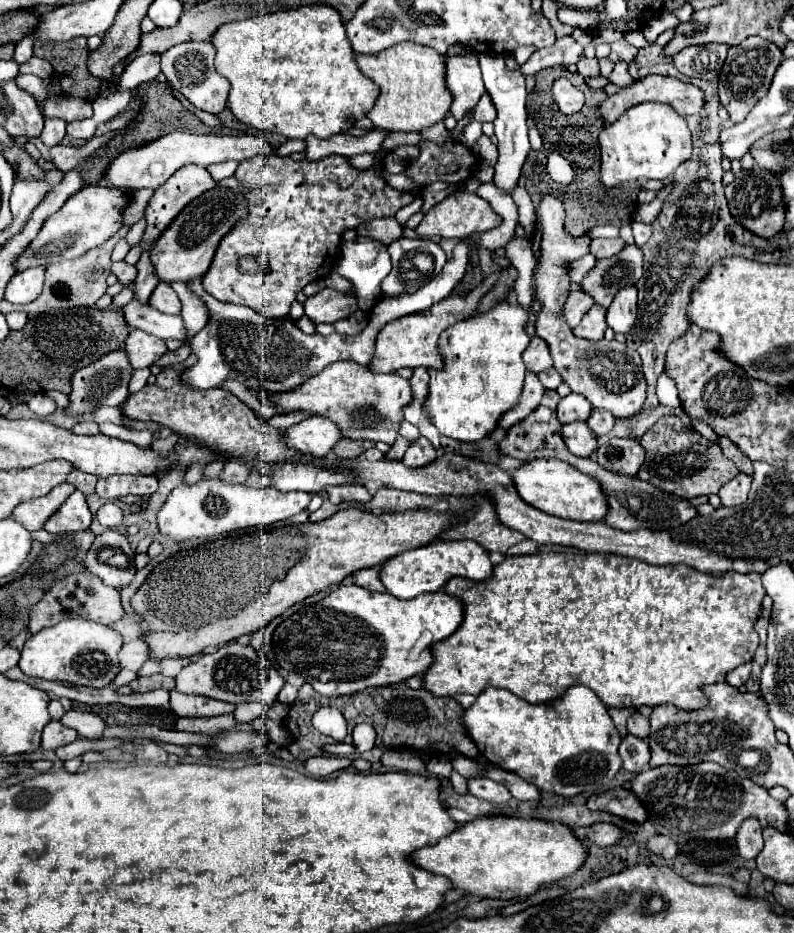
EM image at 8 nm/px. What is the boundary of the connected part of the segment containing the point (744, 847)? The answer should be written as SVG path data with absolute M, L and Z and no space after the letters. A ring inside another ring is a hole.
M747 818L737 830L735 836L739 854L743 858L757 858L757 854L763 850L763 826L757 818Z

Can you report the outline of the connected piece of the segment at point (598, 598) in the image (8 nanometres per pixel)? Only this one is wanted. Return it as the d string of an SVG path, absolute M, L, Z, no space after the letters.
M525 554L525 556L505 556L501 564L493 568L493 574L487 580L475 582L469 578L451 578L445 588L447 594L455 594L465 604L465 618L457 632L453 636L433 644L433 664L427 670L425 686L435 696L455 696L455 694L479 694L485 686L499 686L505 690L511 690L515 696L539 704L553 698L559 698L567 686L583 684L591 688L607 706L659 706L665 702L671 702L673 706L681 710L699 710L709 704L703 686L725 682L727 674L737 668L739 664L751 662L755 650L759 648L759 636L755 632L755 622L761 616L761 604L765 598L765 588L761 586L759 574L739 574L739 572L727 572L723 576L713 576L699 572L695 568L687 568L683 564L675 566L651 566L635 558L617 556L617 554Z

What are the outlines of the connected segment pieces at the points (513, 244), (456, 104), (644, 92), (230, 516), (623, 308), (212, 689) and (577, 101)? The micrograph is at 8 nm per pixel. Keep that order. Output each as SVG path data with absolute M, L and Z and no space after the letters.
M511 238L505 246L505 258L517 268L517 280L515 280L515 294L517 302L527 310L533 302L533 266L535 266L535 254L531 250L531 242L525 238Z
M453 56L447 60L447 88L453 94L453 106L451 114L457 120L463 120L467 112L471 112L481 96L485 94L479 58L473 56Z
M647 74L643 76L639 82L633 82L631 86L623 88L619 94L615 96L609 96L601 106L601 116L607 124L615 122L625 110L629 110L631 106L637 106L637 104L643 104L643 102L663 102L663 104L671 104L681 116L691 116L691 114L699 114L705 106L705 92L701 88L697 88L695 84L687 84L679 78L673 78L673 76L659 76L659 74Z
M203 478L197 484L179 484L157 514L161 536L171 542L193 538L215 540L223 534L253 526L269 526L303 512L311 502L309 492L281 492L273 486L251 488L247 484L229 484L219 478Z
M623 288L607 308L607 324L615 334L629 334L637 320L637 288Z
M229 642L213 654L203 654L199 660L193 660L189 666L185 666L175 680L177 692L209 696L231 704L243 704L253 700L273 704L285 684L285 680L279 676L279 672L269 660L265 660L253 646L245 646L239 642Z
M561 78L553 84L553 96L563 114L575 114L583 108L583 92L577 90L567 78Z

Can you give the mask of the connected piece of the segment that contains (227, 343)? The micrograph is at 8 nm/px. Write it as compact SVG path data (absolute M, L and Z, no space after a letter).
M465 242L459 244L453 252L455 254L453 260L449 260L443 272L439 272L429 284L425 284L417 292L381 296L369 312L367 326L355 336L343 336L337 332L329 336L321 336L319 332L305 334L297 328L297 324L291 318L271 320L247 306L217 302L213 296L209 296L203 290L201 280L195 280L187 286L205 304L209 304L211 316L207 326L201 332L197 332L195 338L191 340L191 348L193 348L193 354L197 356L197 362L191 368L181 372L181 384L189 390L209 390L209 388L221 388L225 380L237 380L253 392L267 390L271 394L281 394L281 392L295 390L305 380L319 374L325 366L337 360L353 360L367 366L375 356L375 338L387 322L397 320L401 316L409 316L411 312L421 312L425 308L431 308L435 302L441 302L443 298L453 294L453 290L459 286L459 282L465 276L467 252L469 252L469 246Z

